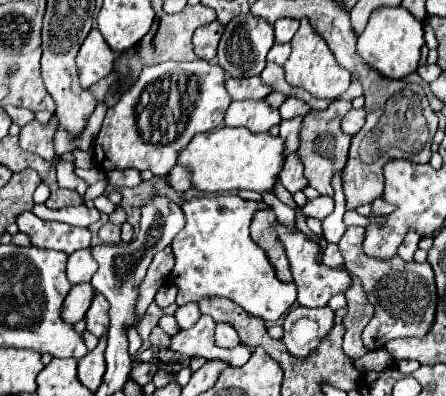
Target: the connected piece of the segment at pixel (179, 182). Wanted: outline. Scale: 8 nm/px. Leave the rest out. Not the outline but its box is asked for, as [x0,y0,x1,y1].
[165,165,189,191]

